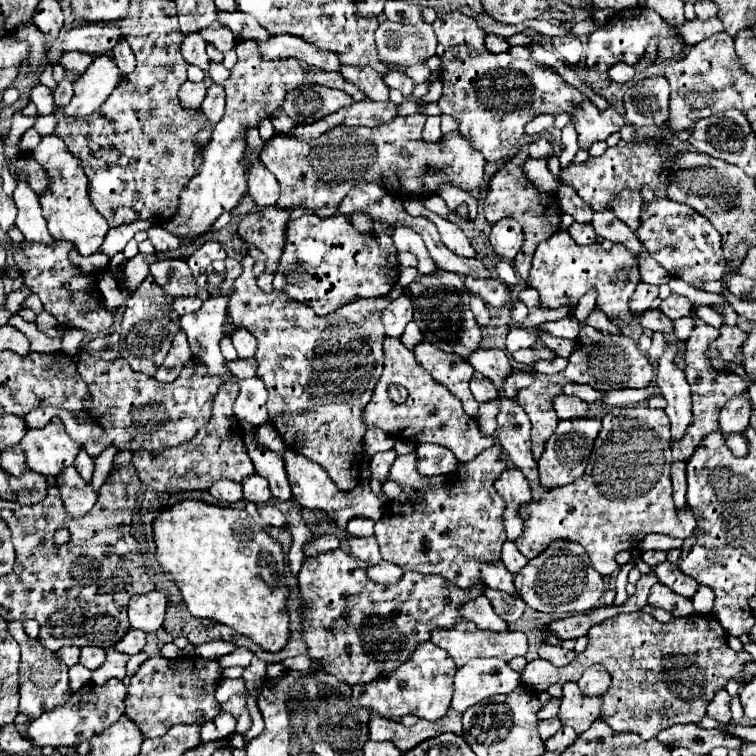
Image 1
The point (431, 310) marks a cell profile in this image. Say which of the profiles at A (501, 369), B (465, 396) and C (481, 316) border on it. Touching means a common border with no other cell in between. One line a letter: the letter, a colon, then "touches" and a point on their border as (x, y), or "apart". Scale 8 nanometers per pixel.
A: touches (472, 352)
B: touches (444, 349)
C: touches (472, 312)

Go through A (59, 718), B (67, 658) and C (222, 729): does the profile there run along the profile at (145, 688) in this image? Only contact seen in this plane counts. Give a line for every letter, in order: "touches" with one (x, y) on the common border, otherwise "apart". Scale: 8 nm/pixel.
A: touches (124, 700)
B: apart
C: touches (211, 719)

